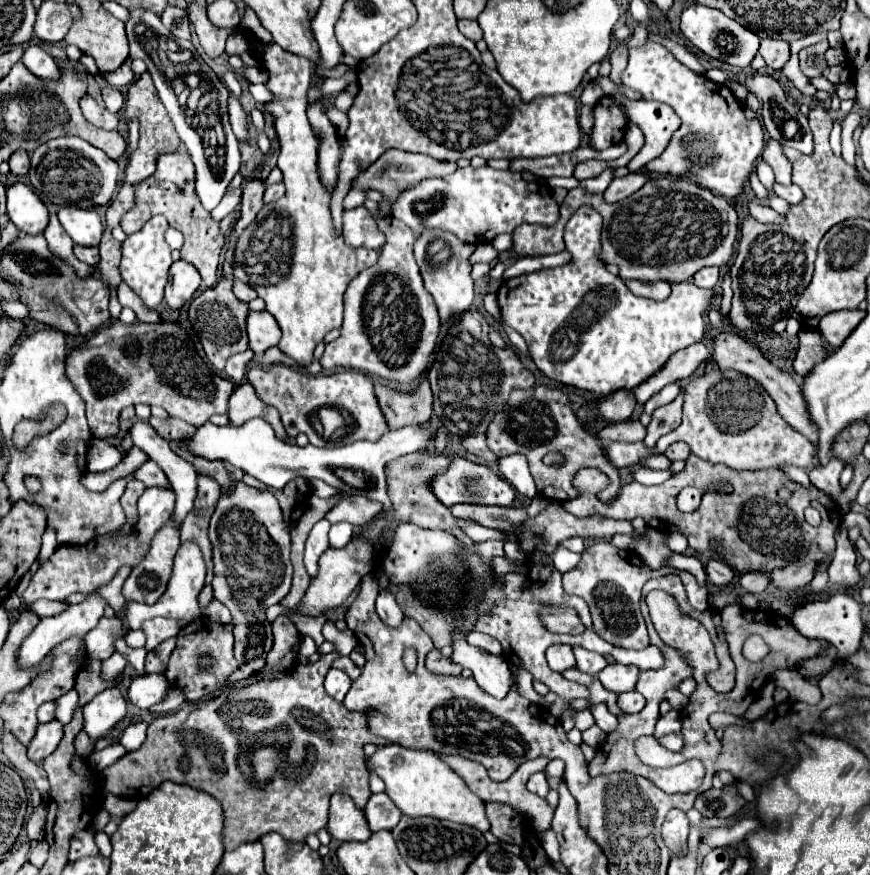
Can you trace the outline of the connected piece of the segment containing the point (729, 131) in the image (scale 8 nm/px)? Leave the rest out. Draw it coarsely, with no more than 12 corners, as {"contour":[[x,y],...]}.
{"contour":[[656,41],[622,83],[682,119],[648,175],[730,199],[764,149],[730,89]]}

